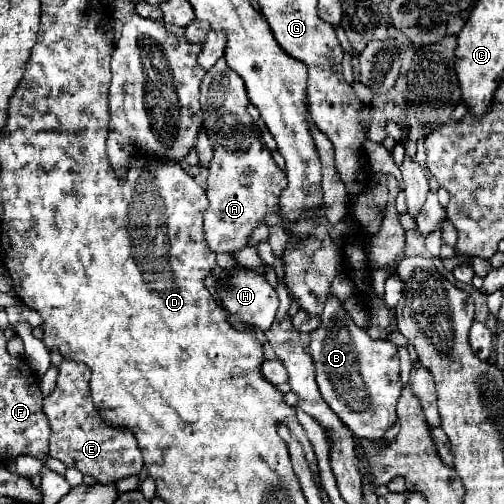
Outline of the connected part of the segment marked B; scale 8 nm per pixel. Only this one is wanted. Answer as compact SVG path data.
M329 297L321 313L321 327L309 333L309 353L315 361L317 385L325 403L353 431L355 437L379 441L395 425L395 405L401 395L399 353L391 341L373 341L365 329L359 329L343 311L341 301Z

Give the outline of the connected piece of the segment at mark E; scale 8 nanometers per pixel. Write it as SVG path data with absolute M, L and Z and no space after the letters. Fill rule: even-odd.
M63 359L55 389L43 401L43 413L47 415L51 427L49 457L69 463L69 467L79 469L83 475L93 475L99 483L109 483L129 475L139 475L143 467L143 457L137 439L133 437L133 433L129 433L129 429L109 425L95 411L89 391L87 365Z

